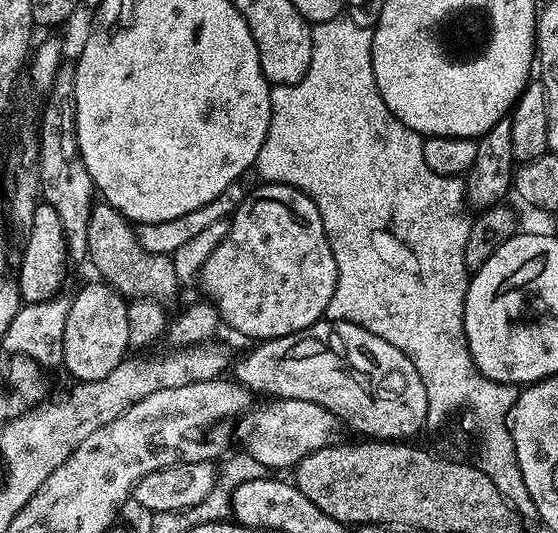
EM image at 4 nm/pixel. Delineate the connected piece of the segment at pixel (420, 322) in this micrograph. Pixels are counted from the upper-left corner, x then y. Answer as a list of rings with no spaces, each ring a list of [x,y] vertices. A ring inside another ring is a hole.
[[[340,16],[333,20],[317,22],[311,26],[311,59],[305,76],[297,84],[292,86],[271,86],[271,119],[269,120],[269,132],[265,136],[265,144],[261,144],[261,152],[257,152],[254,173],[259,173],[264,183],[280,182],[286,186],[297,188],[317,204],[317,212],[321,212],[321,224],[325,224],[325,232],[329,240],[329,248],[333,252],[333,260],[337,260],[337,288],[333,292],[333,300],[329,300],[326,317],[333,322],[348,322],[357,324],[373,336],[381,336],[381,340],[389,340],[393,348],[401,348],[401,352],[407,354],[409,365],[415,369],[415,375],[421,380],[423,394],[428,398],[430,405],[447,406],[457,400],[465,407],[465,400],[471,398],[471,403],[466,407],[470,417],[481,418],[483,426],[479,430],[485,430],[487,434],[493,434],[493,448],[497,450],[515,450],[511,439],[511,427],[509,415],[515,395],[514,385],[505,382],[494,382],[483,377],[483,373],[475,368],[471,353],[465,340],[465,328],[463,327],[463,301],[467,295],[467,283],[469,271],[465,264],[465,240],[469,240],[469,228],[472,219],[467,218],[469,209],[468,192],[462,177],[450,178],[441,176],[425,164],[423,155],[424,135],[410,130],[401,120],[397,120],[385,108],[385,100],[381,100],[381,92],[377,88],[377,80],[373,76],[373,60],[371,59],[371,30],[361,28],[361,24],[353,24],[350,16]]]

